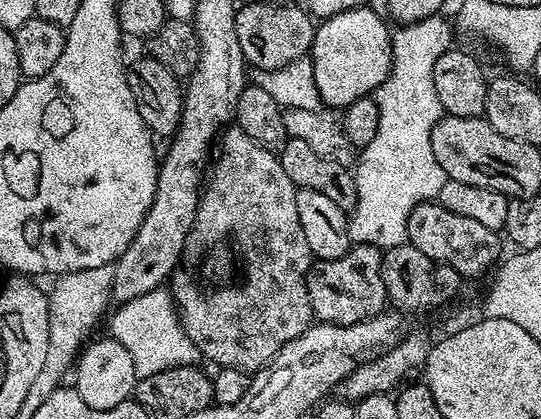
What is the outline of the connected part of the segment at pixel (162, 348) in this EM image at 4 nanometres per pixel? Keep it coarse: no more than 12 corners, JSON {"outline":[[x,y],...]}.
{"outline":[[169,288],[121,302],[109,336],[135,378],[193,365],[200,354]]}

